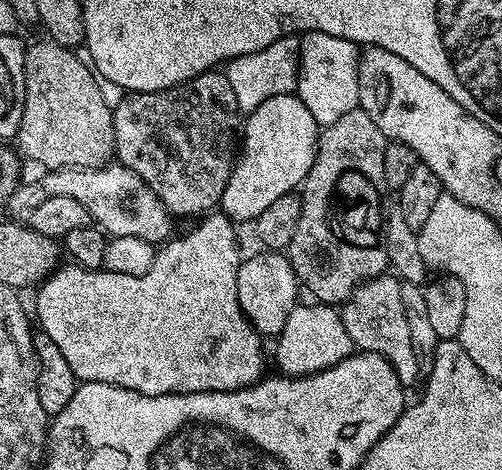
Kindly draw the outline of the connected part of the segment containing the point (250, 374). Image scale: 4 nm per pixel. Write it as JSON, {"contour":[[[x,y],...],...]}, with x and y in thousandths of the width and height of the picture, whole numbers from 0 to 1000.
{"contour":[[[414,455],[392,477],[398,479],[384,494],[337,509],[313,534],[307,566],[299,566],[299,574],[291,574],[291,583],[281,587],[177,574],[157,566],[141,566],[143,570],[120,566],[78,606],[76,619],[80,623],[72,630],[72,672],[80,679],[78,704],[100,711],[100,721],[114,732],[116,745],[124,745],[139,787],[147,787],[153,811],[193,809],[205,817],[225,817],[237,826],[257,826],[269,834],[281,834],[287,843],[369,843],[380,834],[464,834],[476,826],[498,823],[528,798],[528,726],[518,709],[504,698],[502,687],[486,674],[486,662],[478,657],[474,643],[470,585],[482,560],[482,543],[478,545],[476,532],[470,530],[470,494],[462,487],[468,485],[464,470],[444,455]]]}

